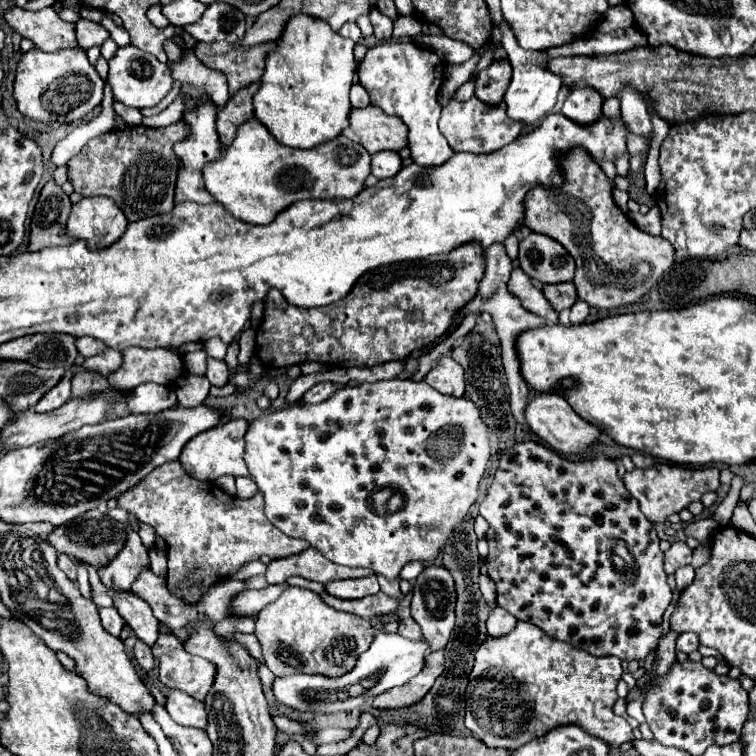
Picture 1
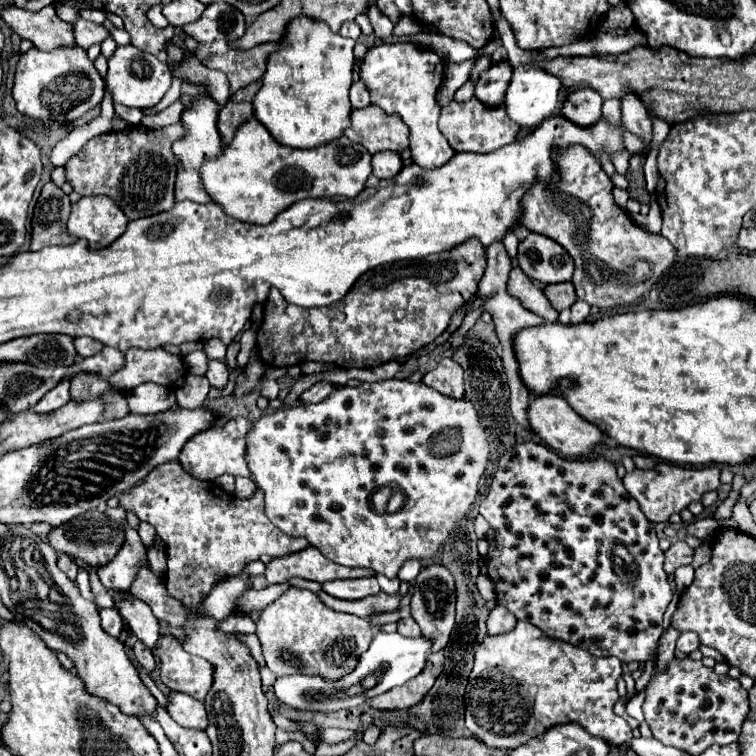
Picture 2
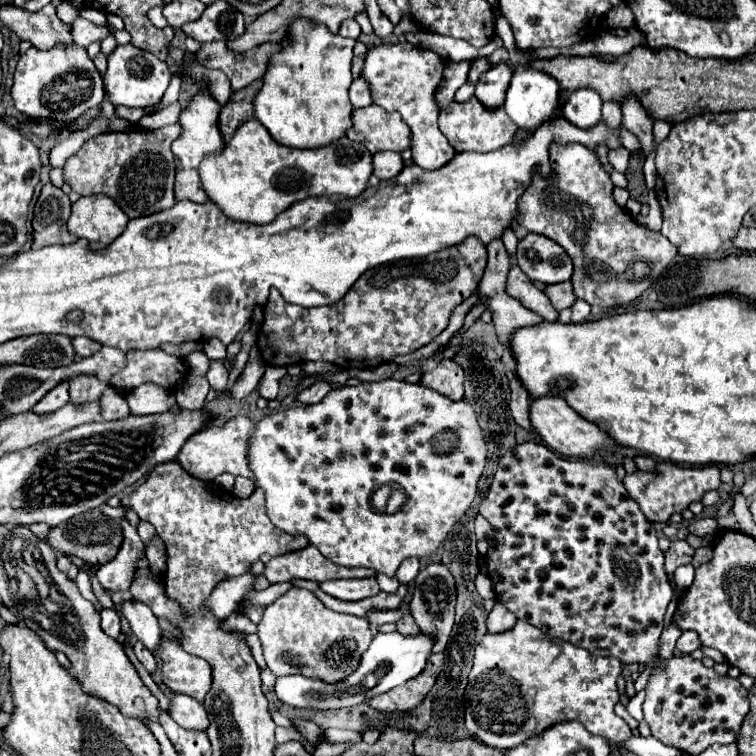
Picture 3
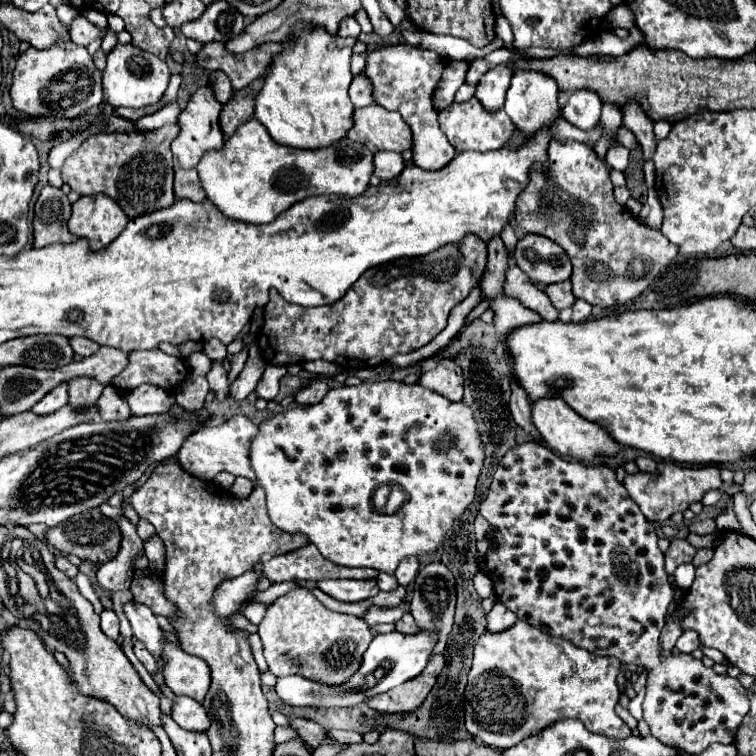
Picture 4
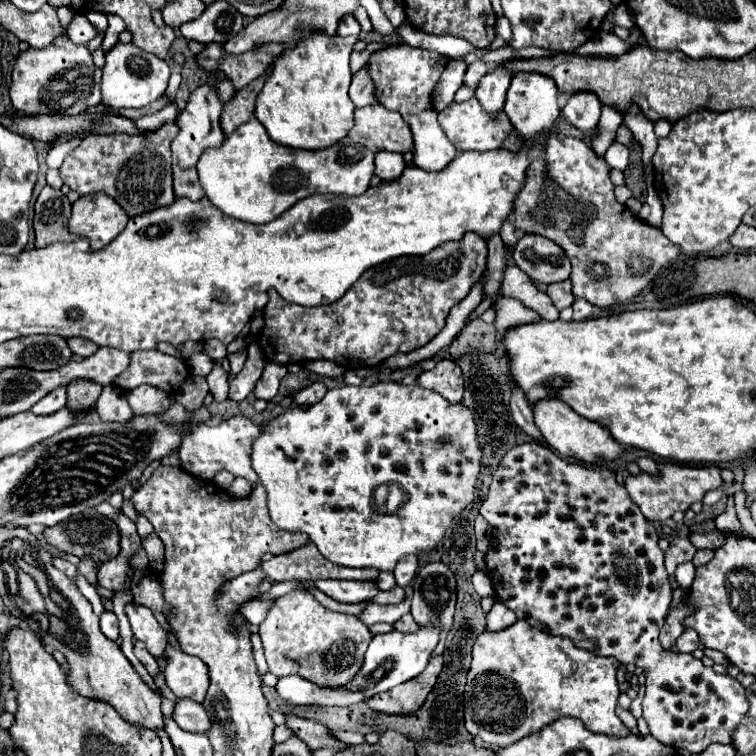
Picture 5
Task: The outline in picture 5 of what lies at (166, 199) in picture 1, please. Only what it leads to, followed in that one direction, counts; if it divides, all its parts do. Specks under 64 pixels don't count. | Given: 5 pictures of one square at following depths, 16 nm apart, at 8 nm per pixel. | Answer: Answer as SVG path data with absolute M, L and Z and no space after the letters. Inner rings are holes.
M166 124L154 132L142 134L92 134L64 160L60 176L64 184L80 196L104 192L114 198L122 210L134 218L174 202L172 190L172 152L170 142L176 138L178 126Z

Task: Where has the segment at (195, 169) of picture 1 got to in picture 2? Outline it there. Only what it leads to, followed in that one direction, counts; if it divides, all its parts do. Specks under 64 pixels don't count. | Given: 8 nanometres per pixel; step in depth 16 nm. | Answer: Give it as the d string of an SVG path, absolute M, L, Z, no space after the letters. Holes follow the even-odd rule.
M200 96L200 98L194 100L190 110L184 110L184 114L180 118L184 128L186 128L186 136L172 146L172 150L176 154L176 160L178 160L176 202L182 202L182 200L192 200L192 202L198 202L198 204L212 202L208 192L204 192L204 184L200 180L200 164L204 164L204 160L210 160L212 156L220 156L220 152L222 152L220 134L218 134L218 128L216 128L216 116L218 116L218 104L208 96L204 96L204 98Z

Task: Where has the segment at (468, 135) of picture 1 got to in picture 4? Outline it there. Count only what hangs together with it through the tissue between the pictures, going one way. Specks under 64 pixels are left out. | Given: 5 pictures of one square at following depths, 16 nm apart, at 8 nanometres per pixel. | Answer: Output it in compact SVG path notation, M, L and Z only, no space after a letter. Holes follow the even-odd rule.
M470 98L468 102L462 102L462 104L452 102L450 106L446 106L440 112L438 120L440 120L440 130L446 134L446 138L454 144L454 148L458 152L464 152L464 150L474 150L474 152L498 150L516 132L516 126L508 120L508 116L506 116L504 110L500 110L500 112L488 112L488 110L484 110L482 104L478 104L476 98Z

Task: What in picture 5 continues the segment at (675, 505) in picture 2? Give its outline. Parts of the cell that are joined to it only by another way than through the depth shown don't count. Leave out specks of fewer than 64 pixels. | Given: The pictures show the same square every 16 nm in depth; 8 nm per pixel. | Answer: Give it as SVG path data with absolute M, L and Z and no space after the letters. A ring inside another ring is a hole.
M660 462L658 474L642 472L636 476L628 476L624 480L624 486L626 486L630 498L638 504L638 508L650 522L664 522L674 512L684 512L690 508L690 504L700 502L708 490L720 488L722 478L720 478L720 468L714 464L710 464L710 466L680 466L676 462Z

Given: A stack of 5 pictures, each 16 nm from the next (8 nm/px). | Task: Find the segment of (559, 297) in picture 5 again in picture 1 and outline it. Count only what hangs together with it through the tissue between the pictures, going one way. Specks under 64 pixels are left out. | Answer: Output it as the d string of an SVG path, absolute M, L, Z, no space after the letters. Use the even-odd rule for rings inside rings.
M564 282L564 284L548 284L542 288L546 300L552 304L552 308L556 312L562 312L562 310L568 310L574 306L574 302L578 300L578 294L576 294L576 288L572 282Z

